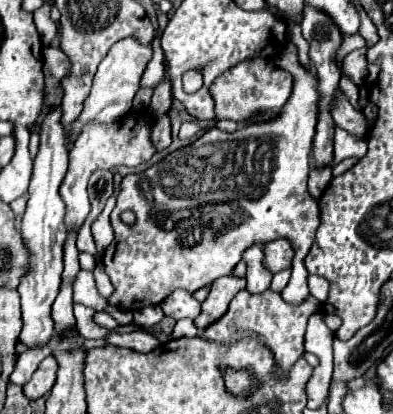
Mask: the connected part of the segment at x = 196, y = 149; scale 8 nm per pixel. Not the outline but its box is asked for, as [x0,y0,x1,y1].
[103,44,319,310]

